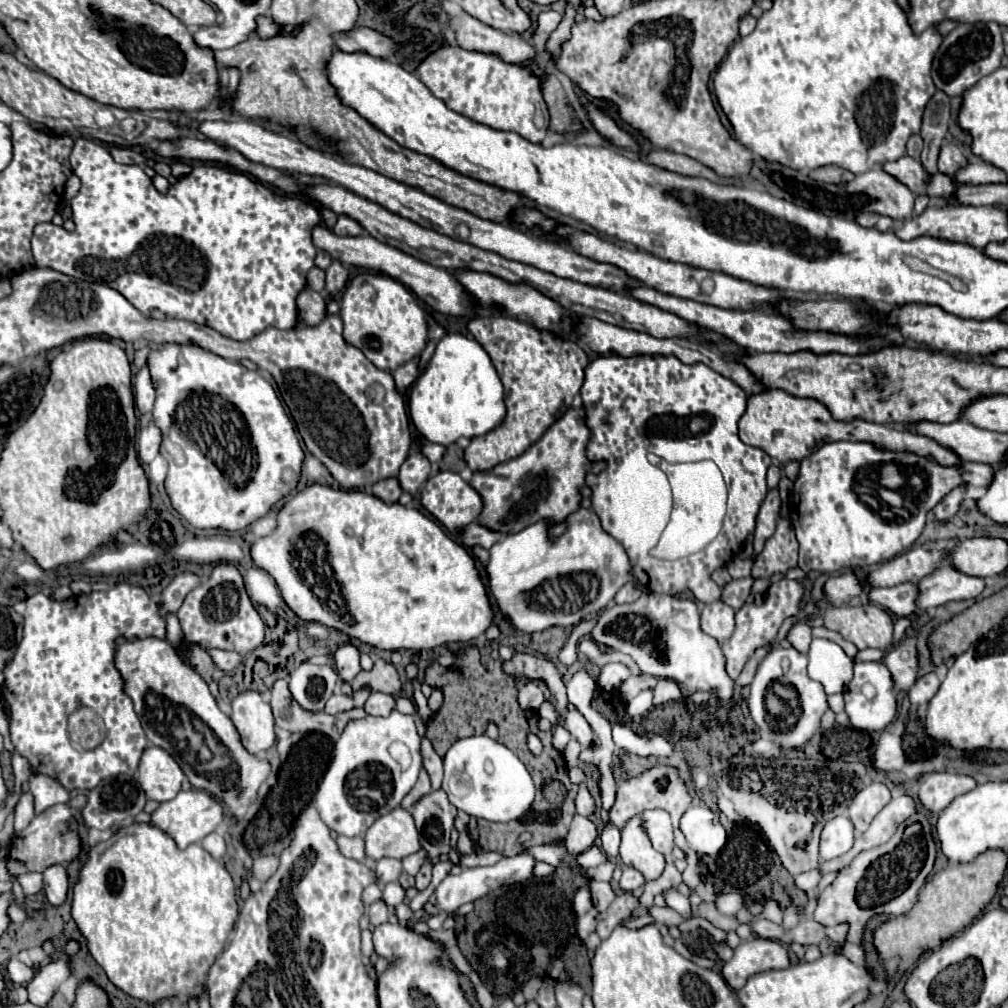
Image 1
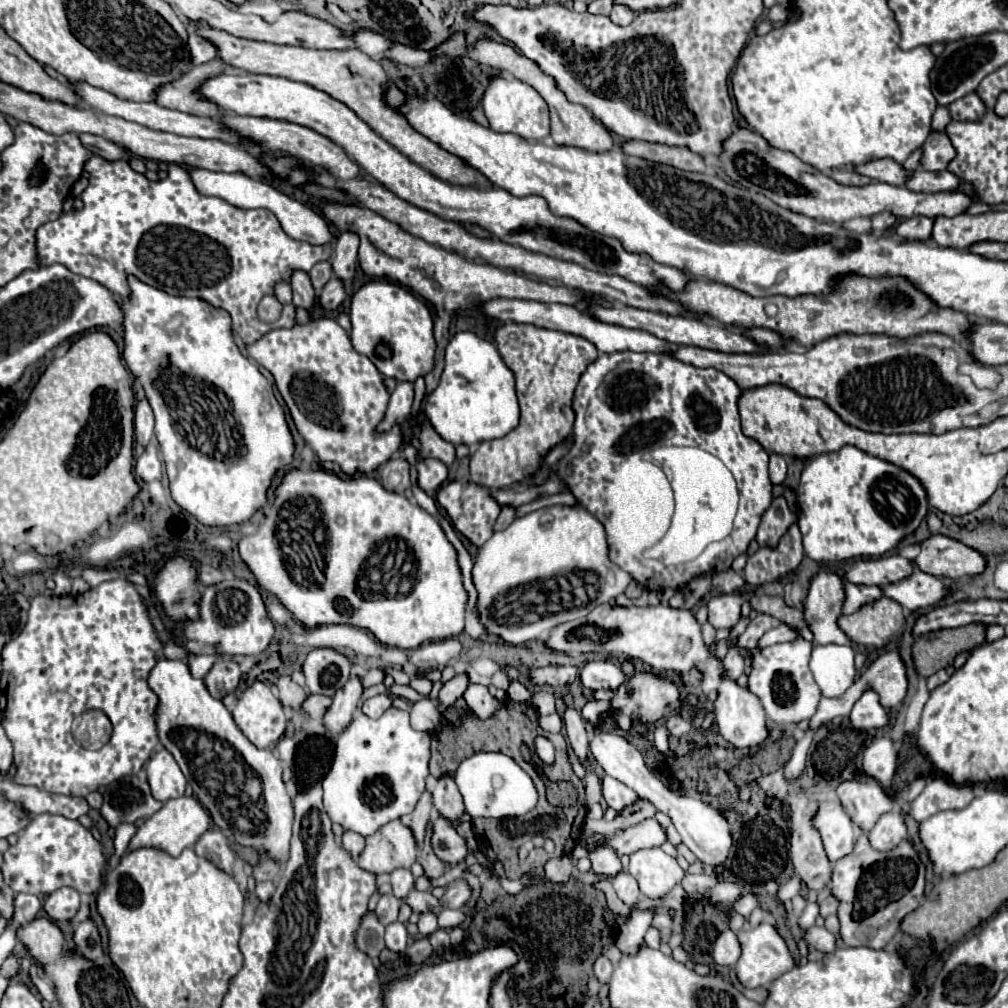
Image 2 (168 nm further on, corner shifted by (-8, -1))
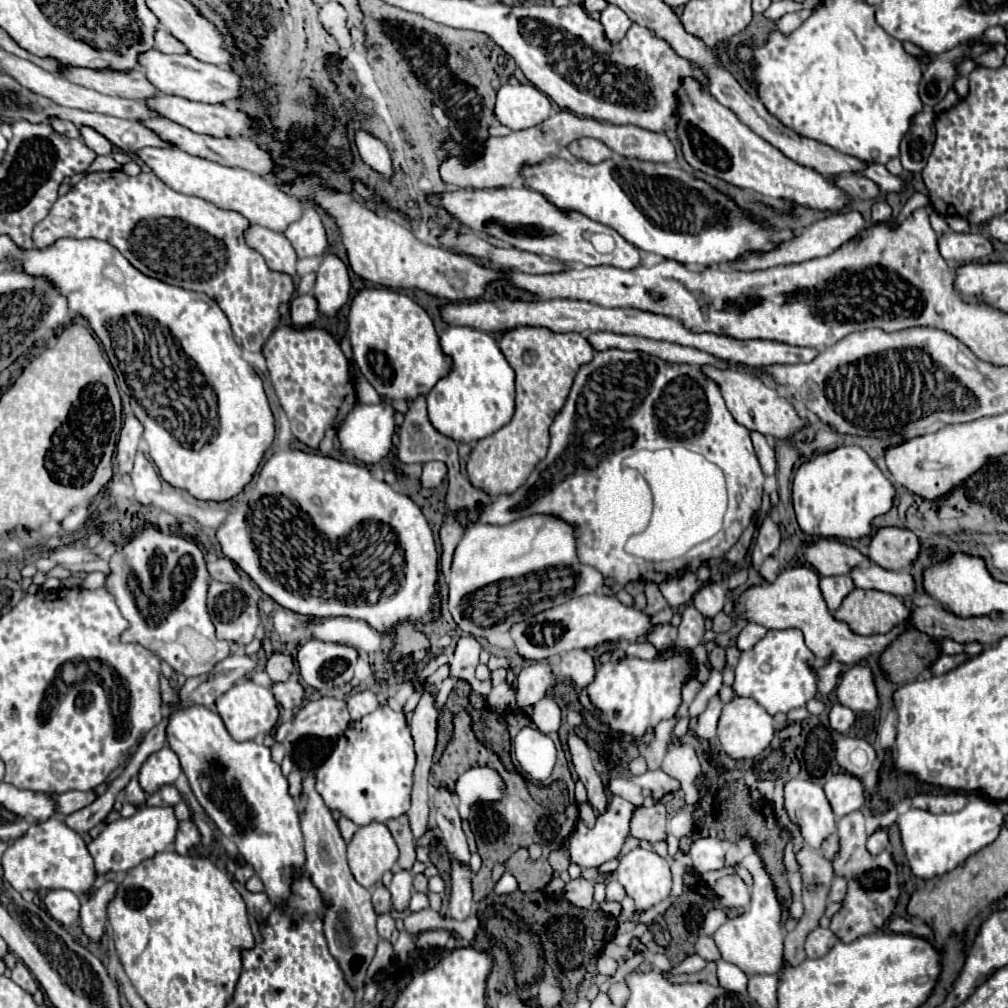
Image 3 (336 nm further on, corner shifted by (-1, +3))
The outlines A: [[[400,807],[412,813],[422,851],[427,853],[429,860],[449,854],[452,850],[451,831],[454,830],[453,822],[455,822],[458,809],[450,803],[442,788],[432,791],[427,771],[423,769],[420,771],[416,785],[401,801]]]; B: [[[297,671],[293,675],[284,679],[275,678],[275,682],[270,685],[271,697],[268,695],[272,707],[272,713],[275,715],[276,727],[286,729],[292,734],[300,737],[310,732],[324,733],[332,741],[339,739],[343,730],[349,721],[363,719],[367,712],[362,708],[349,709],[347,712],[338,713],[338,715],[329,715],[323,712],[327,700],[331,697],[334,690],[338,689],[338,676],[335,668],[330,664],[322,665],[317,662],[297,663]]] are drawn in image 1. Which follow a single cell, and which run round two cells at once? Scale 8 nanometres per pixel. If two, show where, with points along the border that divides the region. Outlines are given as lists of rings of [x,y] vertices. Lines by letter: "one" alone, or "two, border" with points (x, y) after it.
A: two, border (432, 791), (425, 794), (412, 807), (411, 811)
B: two, border (287, 678), (288, 690), (304, 708), (322, 712)

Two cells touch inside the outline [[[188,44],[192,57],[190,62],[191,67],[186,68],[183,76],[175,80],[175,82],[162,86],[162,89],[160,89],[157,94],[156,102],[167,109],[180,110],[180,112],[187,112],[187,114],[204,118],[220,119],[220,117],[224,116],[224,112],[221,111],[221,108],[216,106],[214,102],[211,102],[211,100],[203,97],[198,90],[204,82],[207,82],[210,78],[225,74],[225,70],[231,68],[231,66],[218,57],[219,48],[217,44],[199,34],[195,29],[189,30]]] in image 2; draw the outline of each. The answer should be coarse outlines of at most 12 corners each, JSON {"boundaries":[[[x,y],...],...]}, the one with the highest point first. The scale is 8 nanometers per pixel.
{"boundaries":[[[189,30],[191,66],[219,55],[217,44]],[[220,57],[186,68],[162,86],[156,102],[204,118],[221,108],[198,90],[231,66]]]}

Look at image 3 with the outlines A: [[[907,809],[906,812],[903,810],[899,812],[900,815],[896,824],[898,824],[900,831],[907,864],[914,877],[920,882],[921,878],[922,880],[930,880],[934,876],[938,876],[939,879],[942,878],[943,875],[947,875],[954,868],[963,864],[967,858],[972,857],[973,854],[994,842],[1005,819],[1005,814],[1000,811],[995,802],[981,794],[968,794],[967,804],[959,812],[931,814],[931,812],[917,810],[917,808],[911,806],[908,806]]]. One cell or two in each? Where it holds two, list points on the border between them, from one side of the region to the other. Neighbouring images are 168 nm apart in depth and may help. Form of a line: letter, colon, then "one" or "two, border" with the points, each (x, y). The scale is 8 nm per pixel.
A: one

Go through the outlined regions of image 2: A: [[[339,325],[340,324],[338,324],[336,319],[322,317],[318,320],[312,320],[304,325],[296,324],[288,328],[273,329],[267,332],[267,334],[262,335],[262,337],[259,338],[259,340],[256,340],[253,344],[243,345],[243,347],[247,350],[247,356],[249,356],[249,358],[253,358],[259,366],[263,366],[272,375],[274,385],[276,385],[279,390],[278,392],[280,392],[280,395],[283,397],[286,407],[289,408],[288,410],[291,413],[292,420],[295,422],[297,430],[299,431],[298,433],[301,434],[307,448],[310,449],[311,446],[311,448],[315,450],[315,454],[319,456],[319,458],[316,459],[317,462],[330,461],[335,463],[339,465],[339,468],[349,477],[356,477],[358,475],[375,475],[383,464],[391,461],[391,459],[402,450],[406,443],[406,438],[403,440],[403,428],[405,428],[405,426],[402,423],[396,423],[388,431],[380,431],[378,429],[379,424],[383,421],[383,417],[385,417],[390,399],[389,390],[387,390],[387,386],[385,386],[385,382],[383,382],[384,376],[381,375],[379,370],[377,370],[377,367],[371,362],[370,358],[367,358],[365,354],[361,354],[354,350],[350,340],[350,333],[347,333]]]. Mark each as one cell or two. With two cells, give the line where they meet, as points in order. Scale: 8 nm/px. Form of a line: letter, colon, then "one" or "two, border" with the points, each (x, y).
A: one

